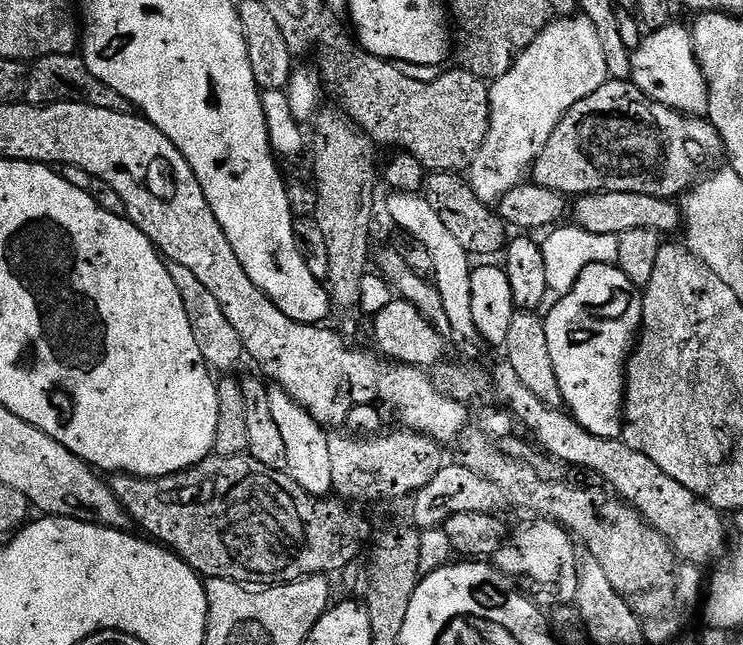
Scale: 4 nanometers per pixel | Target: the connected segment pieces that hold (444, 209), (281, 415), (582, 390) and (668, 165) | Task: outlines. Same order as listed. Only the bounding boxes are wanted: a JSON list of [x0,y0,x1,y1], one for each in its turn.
[[422,172,510,258],[268,387,334,497],[543,264,644,440],[530,78,725,201]]

